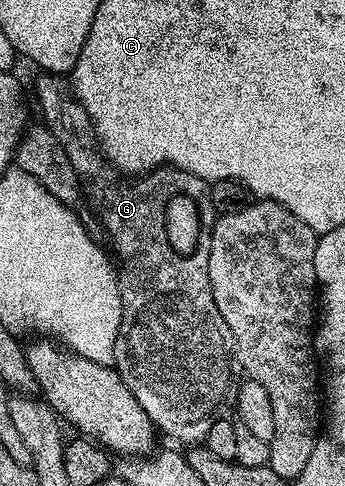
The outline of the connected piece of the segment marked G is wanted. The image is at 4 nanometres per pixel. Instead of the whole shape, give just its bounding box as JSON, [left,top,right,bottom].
[35,74,235,442]

